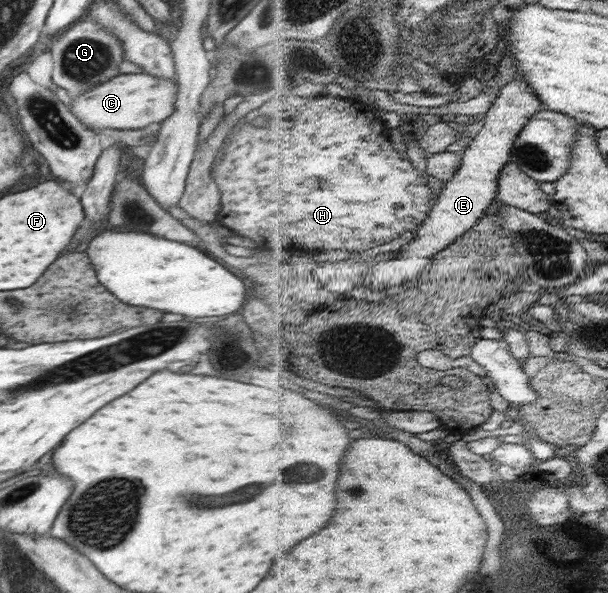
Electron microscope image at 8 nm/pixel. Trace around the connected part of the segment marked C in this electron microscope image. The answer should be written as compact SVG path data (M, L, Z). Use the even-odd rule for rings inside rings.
M139 72L137 74L119 74L107 82L99 83L79 96L72 97L70 111L89 129L115 128L115 130L148 129L155 123L162 123L175 110L177 84L171 78L159 78Z

